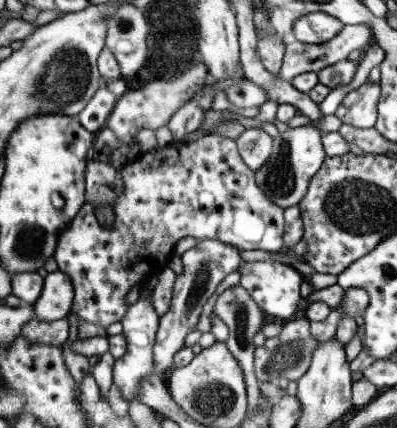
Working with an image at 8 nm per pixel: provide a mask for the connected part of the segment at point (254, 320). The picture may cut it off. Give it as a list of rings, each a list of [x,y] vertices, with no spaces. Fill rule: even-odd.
[[[231,286],[223,290],[215,300],[213,314],[225,324],[228,329],[228,337],[224,342],[233,358],[238,362],[242,370],[244,388],[246,392],[246,412],[254,412],[257,407],[258,381],[254,376],[252,336],[260,330],[261,326],[268,320],[263,311],[257,307],[253,298],[249,297],[247,291],[239,286]]]

